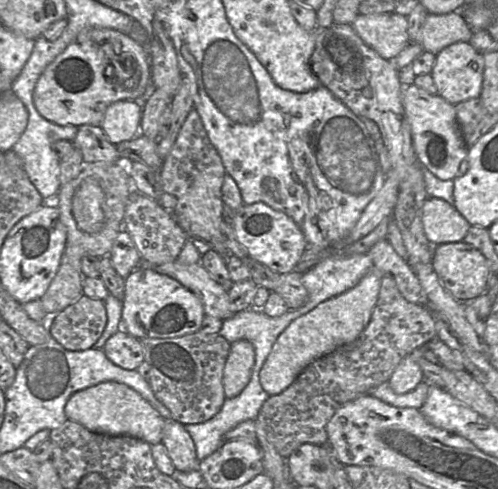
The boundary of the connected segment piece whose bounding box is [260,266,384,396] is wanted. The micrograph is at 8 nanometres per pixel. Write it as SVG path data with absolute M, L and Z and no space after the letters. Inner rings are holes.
M373 266L356 286L293 320L279 335L261 368L260 383L264 391L270 396L282 393L311 362L355 341L370 321L383 276Z

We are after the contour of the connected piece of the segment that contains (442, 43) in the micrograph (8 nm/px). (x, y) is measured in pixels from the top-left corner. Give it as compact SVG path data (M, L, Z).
M461 11L429 14L419 34L419 43L427 52L437 55L451 44L469 42L473 32Z

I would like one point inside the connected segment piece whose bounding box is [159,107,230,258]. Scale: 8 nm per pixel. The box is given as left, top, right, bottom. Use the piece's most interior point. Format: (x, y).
(193, 172)

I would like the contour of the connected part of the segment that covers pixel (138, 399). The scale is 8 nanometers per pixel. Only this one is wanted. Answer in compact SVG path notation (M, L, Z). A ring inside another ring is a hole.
M105 381L77 391L68 399L65 408L67 419L88 430L108 436L130 436L150 445L161 443L165 419L138 392L129 386Z

